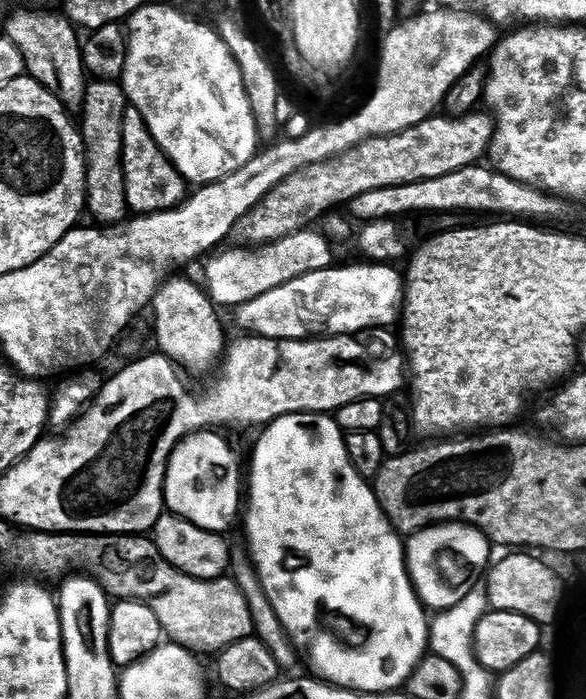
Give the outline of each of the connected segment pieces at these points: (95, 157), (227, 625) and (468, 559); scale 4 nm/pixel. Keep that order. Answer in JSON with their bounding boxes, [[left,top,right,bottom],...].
[[82,79,129,226],[140,569,253,654],[406,522,493,609]]

